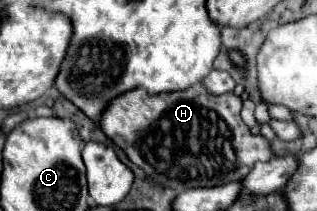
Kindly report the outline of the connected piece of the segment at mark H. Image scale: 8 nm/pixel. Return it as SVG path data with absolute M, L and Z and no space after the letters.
M197 83L185 91L171 91L149 95L145 89L133 89L117 95L109 101L109 107L101 113L101 131L119 145L127 157L141 167L147 177L155 183L171 187L175 191L185 191L191 187L215 187L229 181L243 179L257 161L269 161L273 157L269 141L261 135L251 135L249 127L239 117L241 97L235 93L209 95L203 83Z

